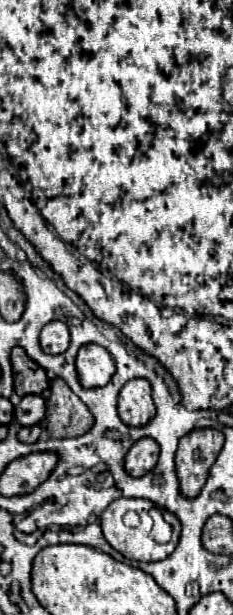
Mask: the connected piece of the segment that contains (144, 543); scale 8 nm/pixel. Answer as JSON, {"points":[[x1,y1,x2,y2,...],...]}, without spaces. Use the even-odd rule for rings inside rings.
{"points":[[115,499,113,503,109,503,109,507,103,511,101,515,101,527,103,527,103,535,105,539,109,541,109,545,113,549,117,549,123,557,127,559,133,559,133,561,161,561,165,557,169,557,173,553,173,549,177,547,179,543,179,533,181,533,181,523,179,519,169,513,169,511,163,511,163,519,173,527,173,535,171,535,171,541,169,543,157,543,149,537,149,531,151,531,151,519,149,519,149,509,155,507,151,501,147,499],[127,511,137,511,139,513,139,519,141,523,137,527,129,527,123,523,123,515]]}

